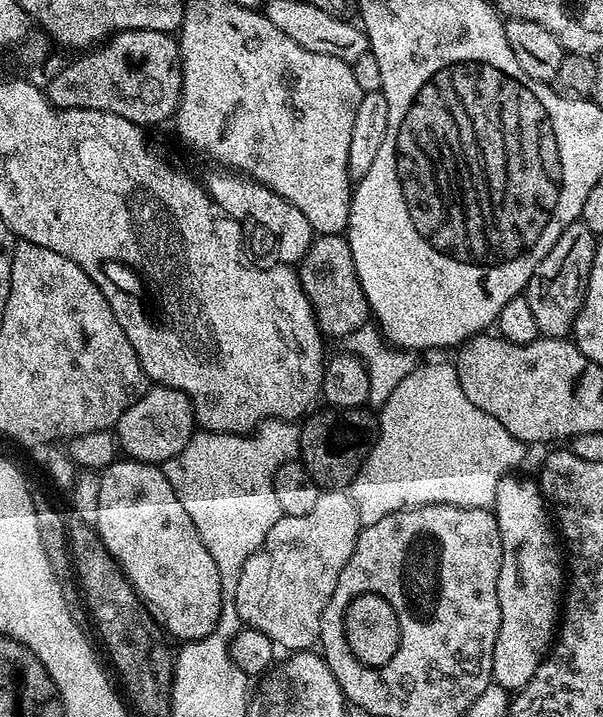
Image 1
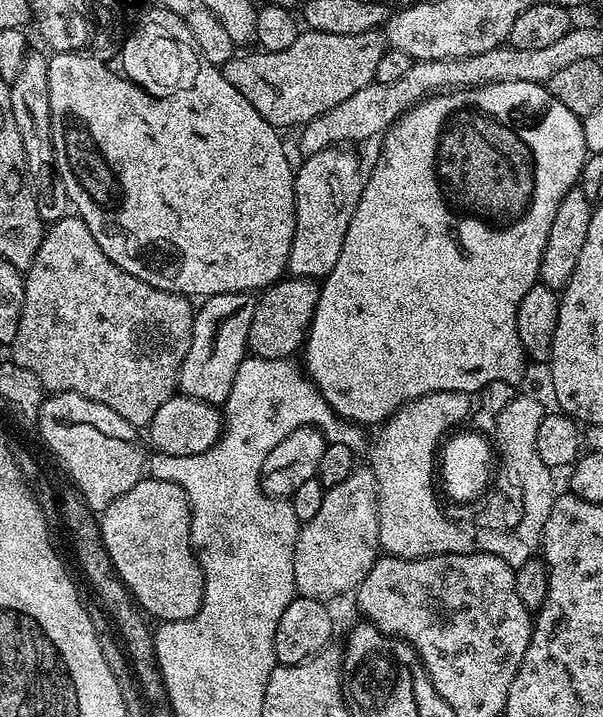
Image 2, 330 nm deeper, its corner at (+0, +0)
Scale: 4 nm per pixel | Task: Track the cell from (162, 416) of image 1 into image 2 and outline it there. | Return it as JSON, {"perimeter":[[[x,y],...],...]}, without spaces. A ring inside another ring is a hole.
{"perimeter":[[[231,292],[207,297],[195,309],[192,318],[192,341],[180,367],[179,391],[207,404],[223,406],[230,398],[230,386],[238,374],[238,366],[248,352],[248,331],[254,322],[257,297],[250,292]]]}

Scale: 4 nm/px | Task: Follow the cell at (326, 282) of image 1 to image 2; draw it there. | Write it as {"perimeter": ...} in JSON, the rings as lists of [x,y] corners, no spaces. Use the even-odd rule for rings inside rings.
{"perimeter":[[[303,276],[281,278],[275,284],[268,285],[259,293],[254,322],[250,322],[248,352],[253,356],[275,360],[287,360],[293,354],[299,353],[304,341],[308,339],[308,329],[312,326],[319,297],[317,281],[306,280]]]}

